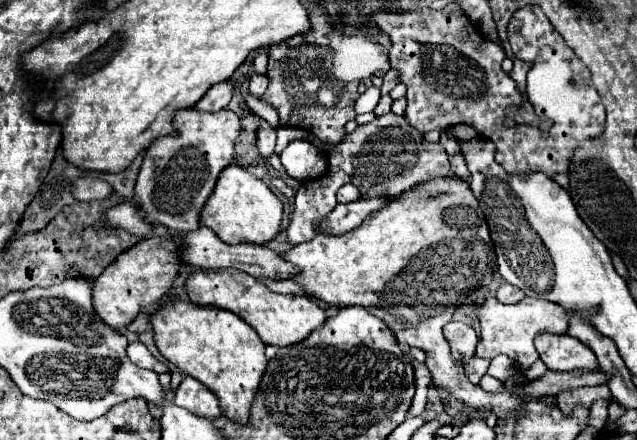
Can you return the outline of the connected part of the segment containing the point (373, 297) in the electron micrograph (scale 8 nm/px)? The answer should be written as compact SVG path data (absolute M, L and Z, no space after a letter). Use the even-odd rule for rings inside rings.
M459 177L423 181L391 199L365 219L361 227L339 237L317 235L309 243L295 245L285 259L301 269L301 275L293 277L293 281L299 283L307 295L331 307L365 307L391 327L401 345L423 349L437 389L449 391L471 409L493 411L499 419L521 405L517 393L487 393L479 385L473 385L463 373L463 363L451 357L449 343L443 337L443 327L451 321L459 299L489 285L495 271L489 227L467 181ZM465 255L477 259L473 271L465 271L465 267L457 263L457 259L465 259Z

